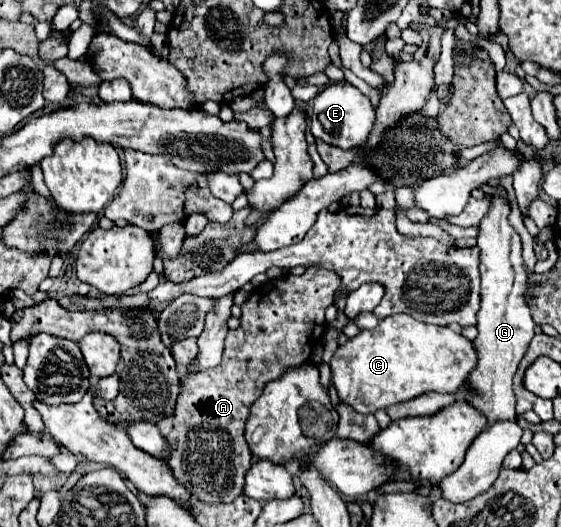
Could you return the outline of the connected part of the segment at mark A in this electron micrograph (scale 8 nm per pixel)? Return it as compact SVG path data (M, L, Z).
M308 267L300 277L282 275L278 279L270 279L268 283L256 287L252 297L244 301L240 327L228 331L224 343L222 363L214 369L188 375L182 379L182 389L176 401L174 411L174 429L166 437L172 445L172 453L168 457L168 465L174 471L174 477L186 485L194 497L204 503L230 503L242 493L244 473L252 465L250 445L242 437L246 427L246 417L250 415L250 405L262 395L262 389L268 381L274 381L288 367L298 367L308 361L312 349L322 341L326 323L324 311L334 303L334 293L338 289L338 275L322 269Z

